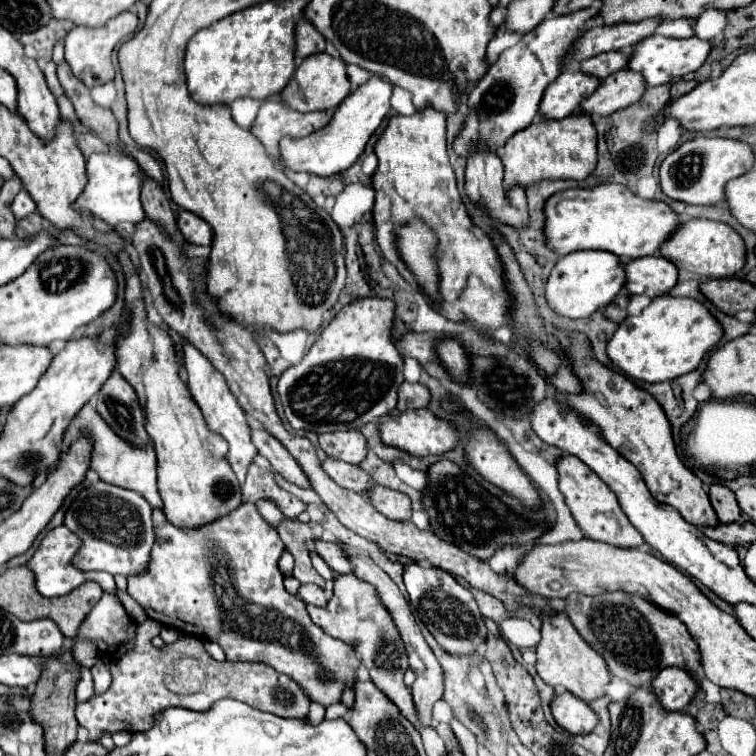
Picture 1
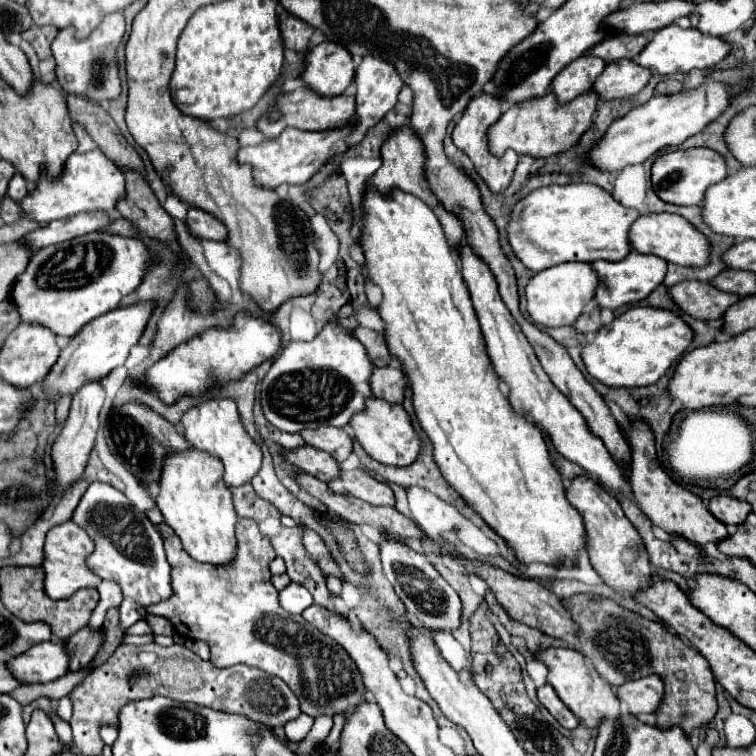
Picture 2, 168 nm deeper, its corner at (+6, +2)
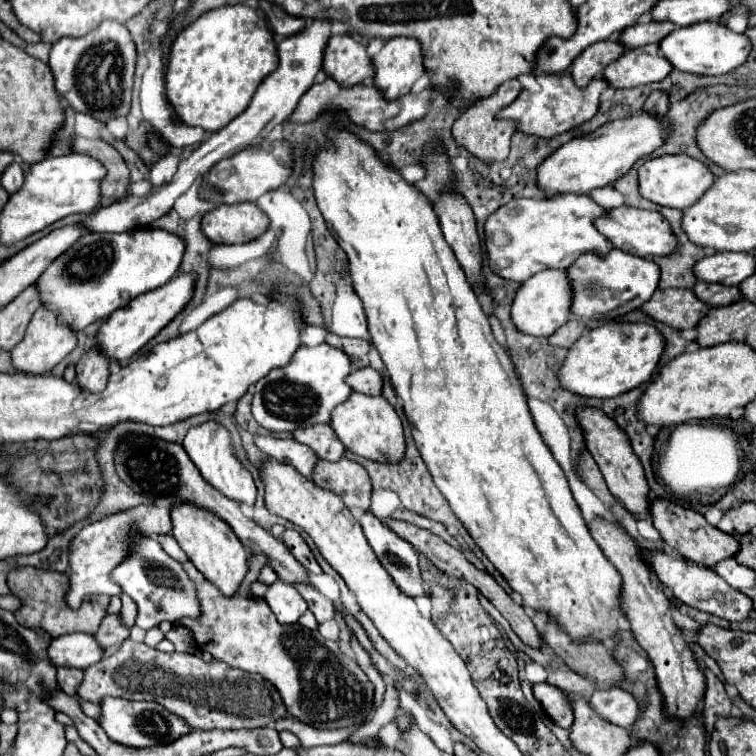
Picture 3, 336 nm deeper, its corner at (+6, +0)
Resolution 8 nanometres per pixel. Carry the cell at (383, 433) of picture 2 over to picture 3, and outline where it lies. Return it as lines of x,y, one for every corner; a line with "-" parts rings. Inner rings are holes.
353,393
343,405
339,405
339,409
335,409
331,427
339,435
341,443
355,455
367,457
377,463
399,463
405,455
405,433
401,419
385,397

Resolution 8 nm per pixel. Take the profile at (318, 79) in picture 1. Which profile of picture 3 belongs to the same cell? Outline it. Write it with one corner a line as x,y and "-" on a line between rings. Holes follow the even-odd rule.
349,33
331,37
323,55
323,71
341,87
353,87
363,79
373,77
365,43

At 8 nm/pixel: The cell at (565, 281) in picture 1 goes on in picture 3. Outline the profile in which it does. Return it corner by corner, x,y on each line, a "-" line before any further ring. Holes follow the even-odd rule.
547,269
527,279
519,287
513,307
511,307
511,315
513,315
517,329
521,329
527,335
535,335
535,337
553,335
559,327
563,327
569,321
571,305
573,305
571,293
573,291
571,291
571,281
567,277
567,271
561,271
561,269

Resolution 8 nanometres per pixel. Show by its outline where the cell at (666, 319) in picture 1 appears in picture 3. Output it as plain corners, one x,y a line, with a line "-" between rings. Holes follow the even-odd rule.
607,321
601,327
585,331
579,341
569,347
567,359
559,371
559,379
563,389
585,397
617,397
651,381
665,345
667,341
663,333
653,323

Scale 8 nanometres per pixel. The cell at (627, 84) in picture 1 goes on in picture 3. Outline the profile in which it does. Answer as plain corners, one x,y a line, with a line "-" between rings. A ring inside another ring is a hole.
647,45
643,49
627,49
623,55
607,65
603,79
615,89
631,89
655,81
663,81
671,73
667,59
659,57
659,45

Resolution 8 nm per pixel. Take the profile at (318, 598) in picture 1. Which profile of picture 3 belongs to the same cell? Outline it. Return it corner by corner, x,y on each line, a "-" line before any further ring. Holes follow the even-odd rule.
281,579
269,587
265,601
281,623
295,623
307,611
307,601
299,595
299,591

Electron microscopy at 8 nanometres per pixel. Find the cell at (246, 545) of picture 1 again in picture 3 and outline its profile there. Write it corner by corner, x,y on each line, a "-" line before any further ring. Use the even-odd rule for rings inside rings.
251,553
249,555
249,571
241,583
241,589
231,595
225,597
213,583
209,583
191,561
181,563
183,569
187,571
191,583
195,585
197,591
197,601
201,607
201,615
197,619
193,617
183,617
179,623
185,625
187,629
191,629
197,645
201,651
209,651
217,661
223,661
231,667
243,669
243,671
251,671
251,673
259,673
263,677
267,677
281,693
287,711
301,719
307,725
319,727
319,729
335,729
335,727
347,727
347,725
355,725
367,719
371,705
373,705
373,685
367,679
367,675
361,671
359,665
351,663
337,647
335,641
325,639
319,631
311,631
299,623
293,625
281,625
275,615
271,613
271,609
267,607
267,603
263,601
263,597
253,597
249,593
249,587
253,581
259,579
261,569
269,563
267,555
263,553

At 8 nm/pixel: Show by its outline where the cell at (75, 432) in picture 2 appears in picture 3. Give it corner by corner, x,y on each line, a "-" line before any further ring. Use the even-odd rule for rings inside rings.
87,351
77,363
77,385
85,393
101,393
109,379
109,359
97,351

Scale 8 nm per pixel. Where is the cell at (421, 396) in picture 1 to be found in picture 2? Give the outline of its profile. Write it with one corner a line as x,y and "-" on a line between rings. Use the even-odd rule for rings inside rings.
379,367
371,373
371,393
373,397
385,399
389,403
401,403
403,401
403,391
407,387
405,377
399,369
393,367

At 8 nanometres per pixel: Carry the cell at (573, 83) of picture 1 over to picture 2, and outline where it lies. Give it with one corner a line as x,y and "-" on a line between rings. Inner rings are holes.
583,55
575,61
571,61
551,83
551,91
557,95
557,99
561,103
567,103
583,93
587,93
597,75
605,69
607,63
603,63
603,59
599,57
591,57
591,55

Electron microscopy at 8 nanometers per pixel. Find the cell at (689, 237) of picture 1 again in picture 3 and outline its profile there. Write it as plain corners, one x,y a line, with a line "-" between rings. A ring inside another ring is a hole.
615,207
607,213
607,217
595,221
595,227
613,243
613,247
623,249
625,253
633,253
637,257
653,257
653,255
673,255
679,249
679,239
675,237
669,221
657,213
635,207

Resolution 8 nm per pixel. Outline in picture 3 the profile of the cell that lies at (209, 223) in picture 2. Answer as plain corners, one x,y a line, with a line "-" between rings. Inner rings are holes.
253,203
221,205
207,211
201,219
203,233
213,243
247,243
253,237
265,233
269,225
267,215

